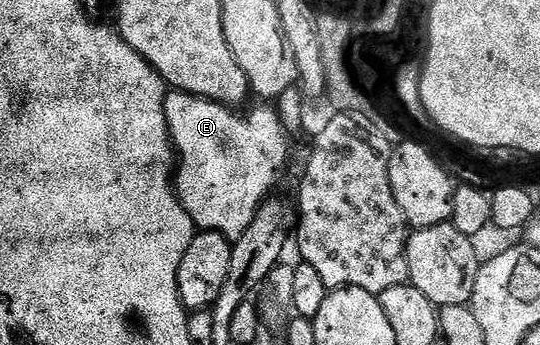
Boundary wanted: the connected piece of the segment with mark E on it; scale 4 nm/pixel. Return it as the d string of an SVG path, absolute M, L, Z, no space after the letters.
M171 92L163 99L165 104L165 116L167 117L167 127L171 133L171 145L174 153L177 155L177 165L173 170L173 185L175 193L179 196L179 203L189 212L189 216L196 224L200 231L212 230L221 236L236 240L239 238L249 224L253 223L254 217L257 216L259 206L269 198L270 191L279 182L279 173L287 166L287 139L289 134L284 129L283 122L274 109L266 110L265 107L259 106L256 110L251 110L248 114L234 114L230 105L214 101L190 92Z

